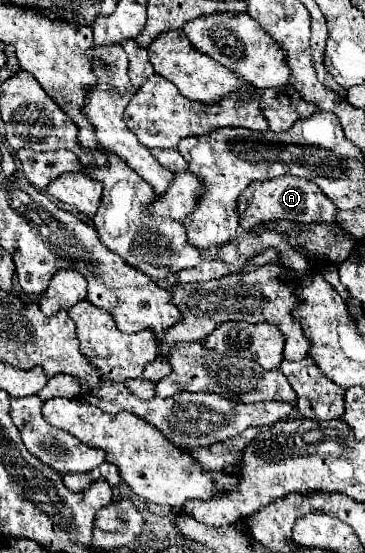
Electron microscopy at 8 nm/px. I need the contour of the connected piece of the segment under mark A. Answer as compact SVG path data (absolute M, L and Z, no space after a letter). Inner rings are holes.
M283 175L283 177L251 183L245 189L245 193L241 193L241 197L237 199L237 211L239 211L239 225L243 229L251 229L259 223L269 223L279 219L291 219L301 223L317 223L317 221L335 223L337 207L333 207L327 195L313 181L303 177Z

